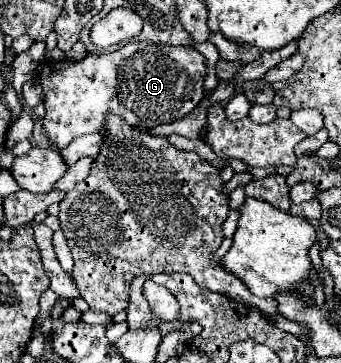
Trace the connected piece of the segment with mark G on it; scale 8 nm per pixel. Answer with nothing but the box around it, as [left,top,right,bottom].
[36,41,207,149]

